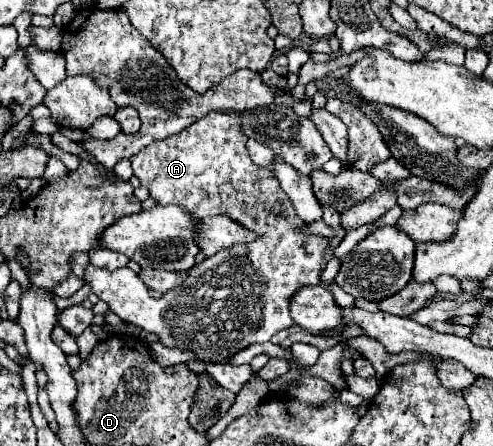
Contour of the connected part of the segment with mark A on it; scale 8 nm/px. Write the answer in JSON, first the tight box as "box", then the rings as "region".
{"box":[85,111,329,365],"region":[[[213,111],[181,133],[143,147],[131,157],[131,163],[133,175],[141,181],[143,187],[149,189],[151,197],[157,199],[159,205],[179,205],[193,213],[193,217],[229,215],[231,219],[239,221],[259,235],[255,243],[235,245],[233,249],[223,249],[217,255],[207,257],[203,263],[191,269],[189,279],[181,287],[165,293],[159,299],[153,299],[149,295],[145,283],[129,267],[107,271],[89,265],[85,271],[85,283],[91,285],[91,291],[97,293],[99,299],[103,299],[109,309],[115,311],[123,321],[133,323],[147,333],[155,333],[165,347],[191,351],[195,359],[203,361],[205,365],[227,363],[237,351],[247,349],[253,343],[267,343],[277,331],[291,327],[293,319],[289,315],[289,299],[299,287],[321,283],[321,261],[329,245],[327,237],[299,233],[299,227],[303,227],[305,223],[295,215],[295,209],[291,207],[283,189],[277,185],[277,179],[273,179],[267,169],[257,167],[251,161],[245,147],[247,137],[241,133],[239,127],[239,113]]]}

